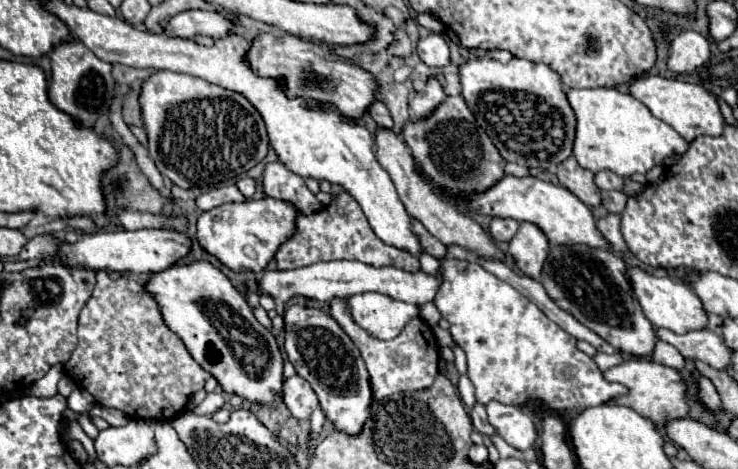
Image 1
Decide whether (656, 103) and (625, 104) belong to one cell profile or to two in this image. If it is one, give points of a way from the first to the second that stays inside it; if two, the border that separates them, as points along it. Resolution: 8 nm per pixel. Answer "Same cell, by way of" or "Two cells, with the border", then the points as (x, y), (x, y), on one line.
Two cells, with the border (628, 90), (635, 99), (644, 103), (657, 119), (665, 121), (675, 131), (678, 131), (679, 135), (692, 142)

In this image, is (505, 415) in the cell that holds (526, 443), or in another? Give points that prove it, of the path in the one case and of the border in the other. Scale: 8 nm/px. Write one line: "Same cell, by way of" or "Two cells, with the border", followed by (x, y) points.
Same cell, by way of (515, 430)

